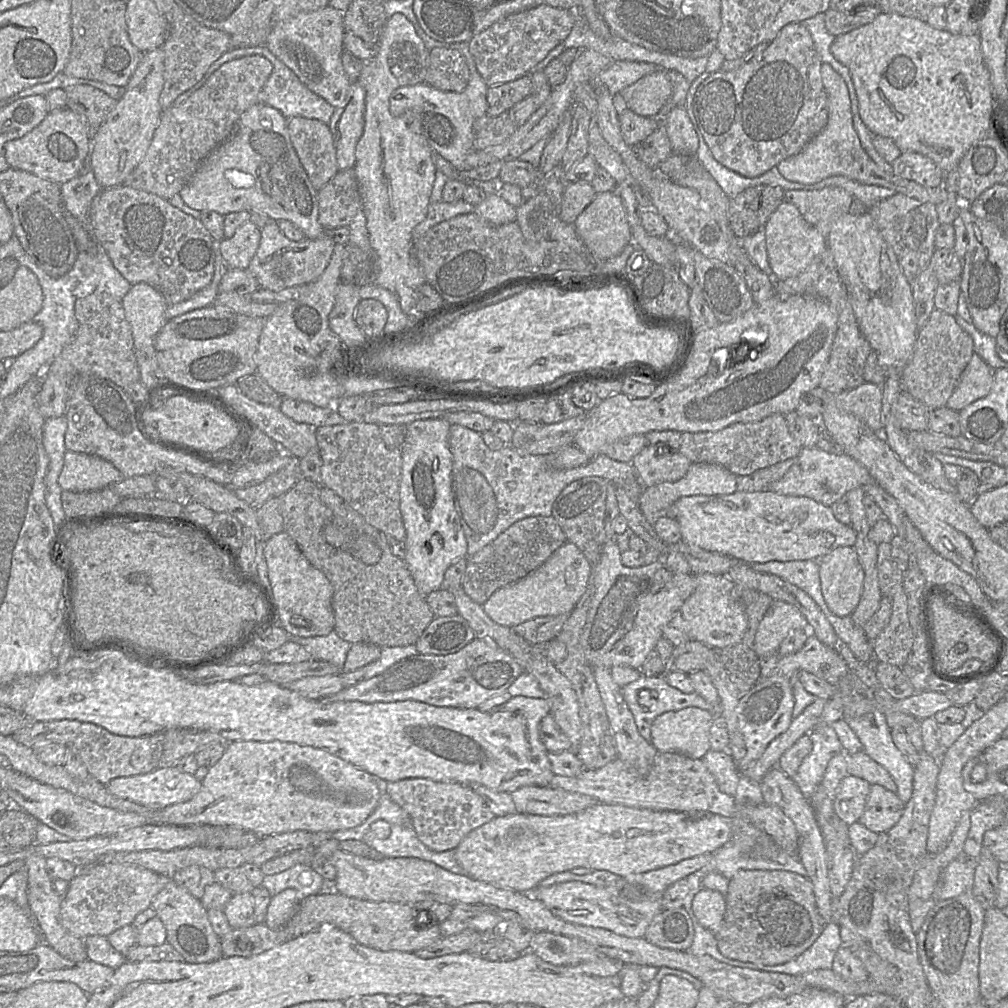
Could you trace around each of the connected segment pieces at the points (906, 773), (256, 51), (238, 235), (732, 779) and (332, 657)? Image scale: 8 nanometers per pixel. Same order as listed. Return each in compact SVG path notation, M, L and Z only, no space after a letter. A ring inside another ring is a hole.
M872 712L846 723L862 744L862 751L885 768L897 786L896 795L906 804L913 791L914 767L905 759L892 740L885 715Z
M264 45L257 47L246 48L232 48L223 54L217 61L215 61L209 69L206 71L202 79L192 86L189 90L178 96L173 106L182 105L195 91L201 88L208 78L222 65L232 60L239 59L246 56L262 56L267 59L273 66L273 71L270 77L267 79L263 89L259 95L259 104L265 104L279 110L284 117L290 119L295 116L301 116L305 118L317 119L327 125L329 125L332 115L336 108L330 105L325 99L318 96L309 90L296 76L296 74L289 69L283 62L281 62L272 52Z
M251 221L237 228L230 238L219 242L221 257L229 269L247 269L261 239L261 229Z
M728 750L708 751L702 758L704 765L713 775L719 790L731 797L734 797L740 780L740 773L736 762Z
M335 630L326 636L298 637L287 633L287 640L303 646L313 660L327 661L341 671L351 643L340 638Z

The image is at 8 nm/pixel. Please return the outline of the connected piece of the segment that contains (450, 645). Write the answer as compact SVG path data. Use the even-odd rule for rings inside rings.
M460 615L437 616L415 643L420 654L452 654L475 638L474 631Z

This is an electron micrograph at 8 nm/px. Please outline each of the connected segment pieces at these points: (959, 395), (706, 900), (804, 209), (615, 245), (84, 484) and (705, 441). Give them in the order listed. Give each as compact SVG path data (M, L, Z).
M974 353L946 407L959 412L976 400L986 397L992 385L993 370L978 354Z
M701 888L692 901L698 922L714 934L719 930L726 911L726 897L716 890Z
M839 187L787 190L784 201L797 207L803 218L826 239L833 223L849 213L854 197Z
M618 191L596 194L593 201L578 216L574 227L588 251L601 259L617 256L625 246L632 242L626 209Z
M66 449L58 483L64 491L88 492L123 479L123 474L111 462L96 455Z
M772 414L756 422L734 423L716 432L682 433L678 449L692 463L716 463L735 475L750 475L775 463L795 459L801 450L782 414Z

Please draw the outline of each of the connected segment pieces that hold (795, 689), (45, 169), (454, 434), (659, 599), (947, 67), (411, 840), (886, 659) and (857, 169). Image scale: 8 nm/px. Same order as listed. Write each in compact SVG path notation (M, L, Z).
M810 629L807 630L807 639L801 650L798 652L780 658L777 654L760 659L760 677L758 681L764 681L773 676L784 676L788 679L792 693L794 696L794 708L792 718L797 718L807 707L815 702L817 697L807 692L799 681L799 673L806 671L814 674L819 679L825 680L830 684L838 684L842 678L846 677L850 670L839 653L840 648L829 648L822 644L822 642L812 633Z
M63 108L49 112L39 125L23 137L6 142L3 154L10 167L61 185L80 174L89 157L91 146L92 139L84 118L70 108Z
M458 424L450 425L448 442L452 453L452 494L467 540L467 557L470 557L494 541L515 522L527 517L552 516L552 508L560 493L570 483L585 477L600 477L615 485L623 486L626 480L636 480L631 463L619 462L599 455L585 465L571 469L555 469L548 464L548 455L531 455L519 452L511 446L490 450L484 443L482 433Z
M616 539L604 543L594 570L594 595L586 623L580 635L580 644L587 663L592 667L613 668L626 665L640 669L658 640L663 637L663 628L673 615L680 611L685 600L696 587L695 574L678 574L670 571L664 564L664 558L647 565L629 568L621 562L621 551Z
M881 12L871 23L836 36L831 44L830 51L850 72L858 98L860 117L864 124L874 136L883 136L893 140L902 153L916 152L927 156L946 174L958 168L959 162L975 142L987 136L994 136L994 97L991 76L984 61L981 39L978 34L971 36L952 34L946 30L934 29L925 21L917 18L910 18L897 13Z
M379 780L379 781L380 781L381 797L374 811L368 816L368 818L362 824L354 828L336 831L331 834L331 838L334 838L339 841L353 840L353 839L362 840L365 837L365 835L369 832L369 829L372 823L374 823L377 820L384 820L390 826L389 836L384 839L375 838L374 840L369 840L369 843L368 843L368 845L371 848L375 849L378 853L380 853L382 857L420 858L423 861L434 863L437 866L440 866L455 874L464 875L464 871L462 867L459 865L459 863L456 860L455 849L437 852L428 848L425 844L423 844L415 832L415 829L412 824L412 820L410 816L408 815L408 813L405 810L403 810L398 804L392 801L392 799L388 795L386 791L387 781L384 781L384 780Z
M903 589L892 598L891 616L888 625L873 641L877 662L901 668L911 651L913 631L908 618L907 597Z
M822 63L821 76L828 98L828 121L822 131L801 152L782 160L777 165L780 174L788 181L805 185L816 184L831 176L844 176L863 184L889 188L920 202L934 205L943 202L946 199L943 185L926 187L912 180L888 175L873 162L861 146L860 139L854 129L851 101L844 79L828 63Z

